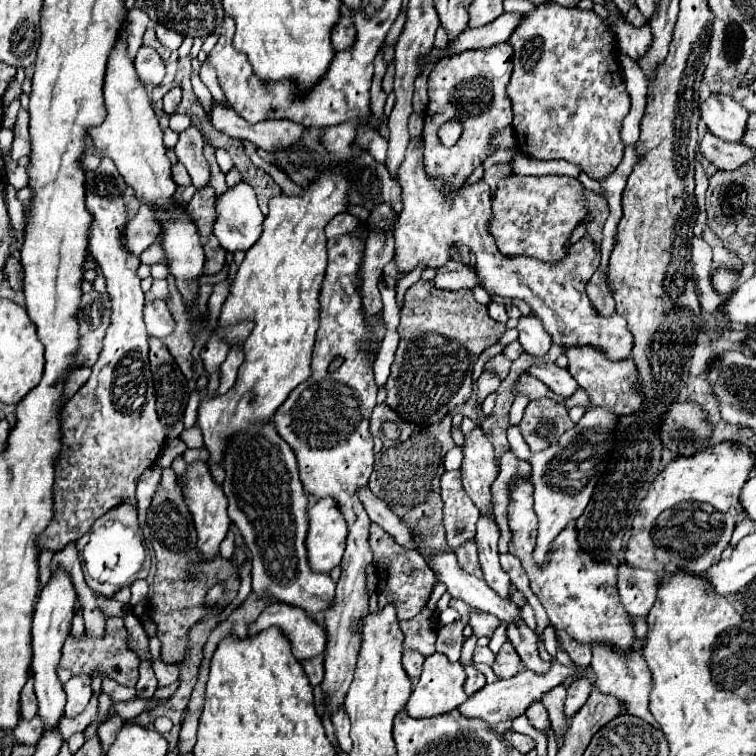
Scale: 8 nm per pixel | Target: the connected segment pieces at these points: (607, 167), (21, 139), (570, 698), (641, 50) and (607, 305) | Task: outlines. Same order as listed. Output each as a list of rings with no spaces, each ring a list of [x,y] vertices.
[[[550,2],[528,14],[508,42],[514,48],[514,72],[506,94],[514,112],[516,148],[538,160],[574,162],[592,180],[608,178],[622,162],[620,126],[630,112],[610,28],[594,12]]]
[[[20,110],[16,118],[16,136],[12,142],[12,158],[18,160],[30,156],[30,134],[28,134],[28,112]]]
[[[584,678],[578,680],[578,682],[572,682],[570,688],[568,688],[568,694],[566,694],[566,702],[564,702],[564,716],[570,720],[578,708],[586,702],[586,698],[590,696],[594,686],[590,686],[590,682],[586,682]]]
[[[618,10],[614,14],[610,14],[610,26],[614,30],[614,34],[618,36],[618,48],[620,52],[628,54],[634,62],[638,62],[650,48],[652,44],[652,32],[650,26],[642,26],[642,30],[634,30],[634,26],[626,26],[626,22],[622,22],[622,16],[618,14]]]
[[[596,270],[594,276],[590,278],[588,286],[586,286],[586,292],[590,294],[590,300],[594,302],[598,314],[602,316],[610,316],[614,314],[614,294],[612,294],[612,288],[608,286],[608,274],[602,272],[602,270]]]

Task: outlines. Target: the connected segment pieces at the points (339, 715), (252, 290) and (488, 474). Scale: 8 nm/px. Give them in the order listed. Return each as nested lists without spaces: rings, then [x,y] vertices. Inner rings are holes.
[[[342,706],[332,714],[332,726],[336,730],[336,738],[338,738],[338,744],[340,744],[342,752],[348,752],[350,746],[352,746],[350,736],[348,736],[348,732],[350,732],[350,718],[348,718],[348,714],[346,714],[346,710]]]
[[[328,168],[322,170],[302,194],[276,194],[270,198],[270,214],[264,220],[264,232],[246,252],[218,320],[220,328],[238,322],[254,322],[254,330],[244,344],[246,360],[238,372],[238,380],[224,396],[210,394],[218,388],[218,366],[228,354],[226,344],[212,334],[210,342],[200,352],[208,374],[208,396],[200,402],[196,426],[202,428],[204,444],[212,460],[222,462],[222,450],[230,434],[250,428],[256,422],[270,420],[274,410],[288,398],[290,390],[310,376],[312,348],[320,320],[318,296],[328,264],[324,228],[334,216],[346,212],[348,194],[348,178],[342,172]],[[252,394],[254,402],[250,402]]]
[[[476,426],[472,432],[466,434],[462,450],[464,450],[464,460],[460,466],[462,486],[480,510],[492,512],[490,486],[494,482],[494,476],[498,476],[498,466],[494,464],[494,448],[484,436],[484,432]]]

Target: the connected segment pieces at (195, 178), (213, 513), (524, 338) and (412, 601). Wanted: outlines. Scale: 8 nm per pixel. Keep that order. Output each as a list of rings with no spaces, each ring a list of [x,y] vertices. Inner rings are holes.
[[[190,126],[188,130],[184,130],[174,152],[186,166],[196,190],[210,186],[210,166],[202,154],[202,132],[198,128]]]
[[[176,458],[172,462],[172,470],[176,472],[180,484],[182,484],[182,498],[194,518],[194,526],[196,526],[196,532],[198,532],[198,548],[204,552],[206,558],[214,558],[218,554],[218,548],[220,548],[220,542],[224,540],[228,528],[230,528],[230,518],[228,518],[228,502],[226,502],[226,496],[222,492],[222,488],[212,480],[210,476],[210,470],[208,470],[208,464],[206,462],[192,462],[192,464],[186,464],[182,458]]]
[[[522,316],[518,322],[518,332],[518,342],[528,354],[532,354],[534,358],[542,358],[544,354],[548,354],[552,342],[546,330],[542,330],[542,322],[538,322],[536,316]]]
[[[370,526],[370,546],[374,552],[374,566],[378,572],[378,604],[394,604],[398,620],[410,620],[426,606],[430,600],[430,594],[434,590],[436,578],[430,574],[424,558],[420,554],[414,554],[412,550],[406,550],[392,542],[392,538],[380,530],[380,526]]]

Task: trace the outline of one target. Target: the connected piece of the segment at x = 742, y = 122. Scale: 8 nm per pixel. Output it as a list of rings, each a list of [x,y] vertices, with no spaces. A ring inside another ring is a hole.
[[[724,94],[710,96],[702,104],[702,118],[706,120],[710,132],[726,142],[740,142],[746,132],[750,112],[734,102],[732,98],[726,98]]]

